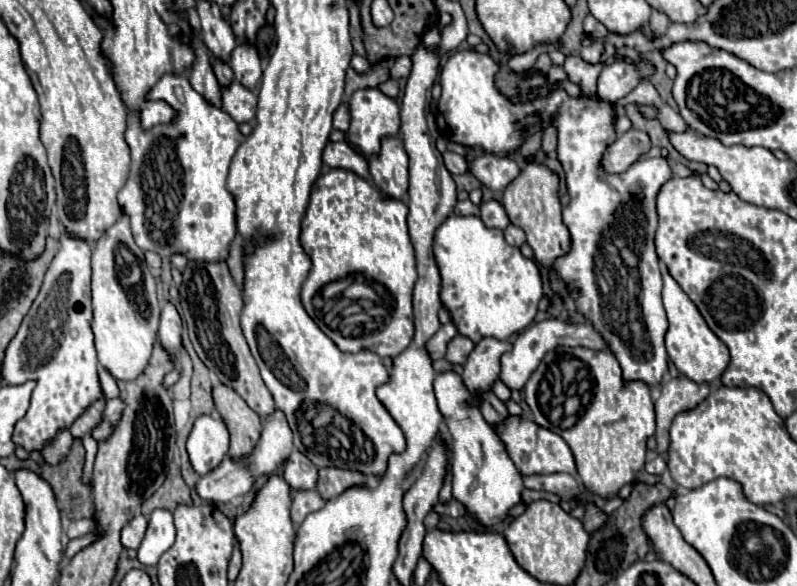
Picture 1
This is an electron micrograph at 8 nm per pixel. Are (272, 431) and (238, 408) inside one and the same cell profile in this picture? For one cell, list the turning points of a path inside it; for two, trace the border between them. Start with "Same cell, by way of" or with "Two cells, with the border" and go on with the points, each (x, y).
Two cells, with the border (228, 455), (231, 458), (243, 458), (244, 455), (252, 452), (252, 447), (255, 447), (262, 432), (262, 417)

